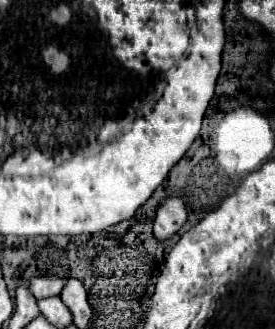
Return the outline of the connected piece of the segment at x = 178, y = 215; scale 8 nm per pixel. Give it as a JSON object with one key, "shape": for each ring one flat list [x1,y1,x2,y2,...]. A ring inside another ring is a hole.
{"shape":[[169,196,159,208,157,208,157,216,155,216,155,224,153,224,153,234,159,240,171,238,179,232,179,228,185,224,187,220,187,206,183,202,181,196]]}

